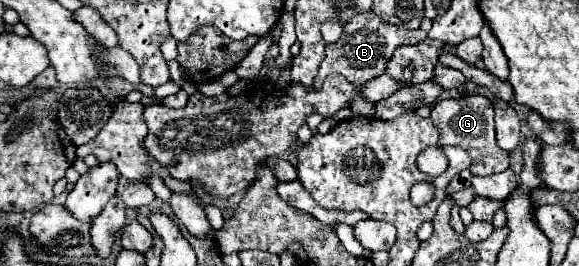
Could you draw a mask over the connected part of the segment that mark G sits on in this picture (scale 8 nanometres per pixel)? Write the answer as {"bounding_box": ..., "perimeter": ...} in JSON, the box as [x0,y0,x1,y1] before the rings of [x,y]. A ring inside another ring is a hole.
{"bounding_box":[430,95,508,175],"perimeter":[[[464,95],[460,99],[440,99],[432,107],[430,119],[440,133],[442,145],[458,145],[472,157],[470,171],[472,175],[492,175],[508,169],[508,153],[498,149],[494,139],[494,109],[492,101],[484,95]]]}

